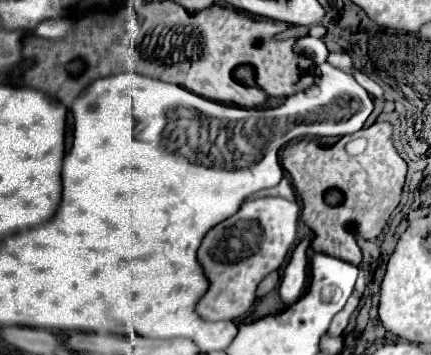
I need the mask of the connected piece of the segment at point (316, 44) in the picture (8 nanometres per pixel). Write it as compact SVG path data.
M305 35L305 37L299 37L293 45L293 51L295 53L301 53L301 55L307 55L315 65L321 65L327 61L327 47L321 39L317 37L311 37L311 35Z

